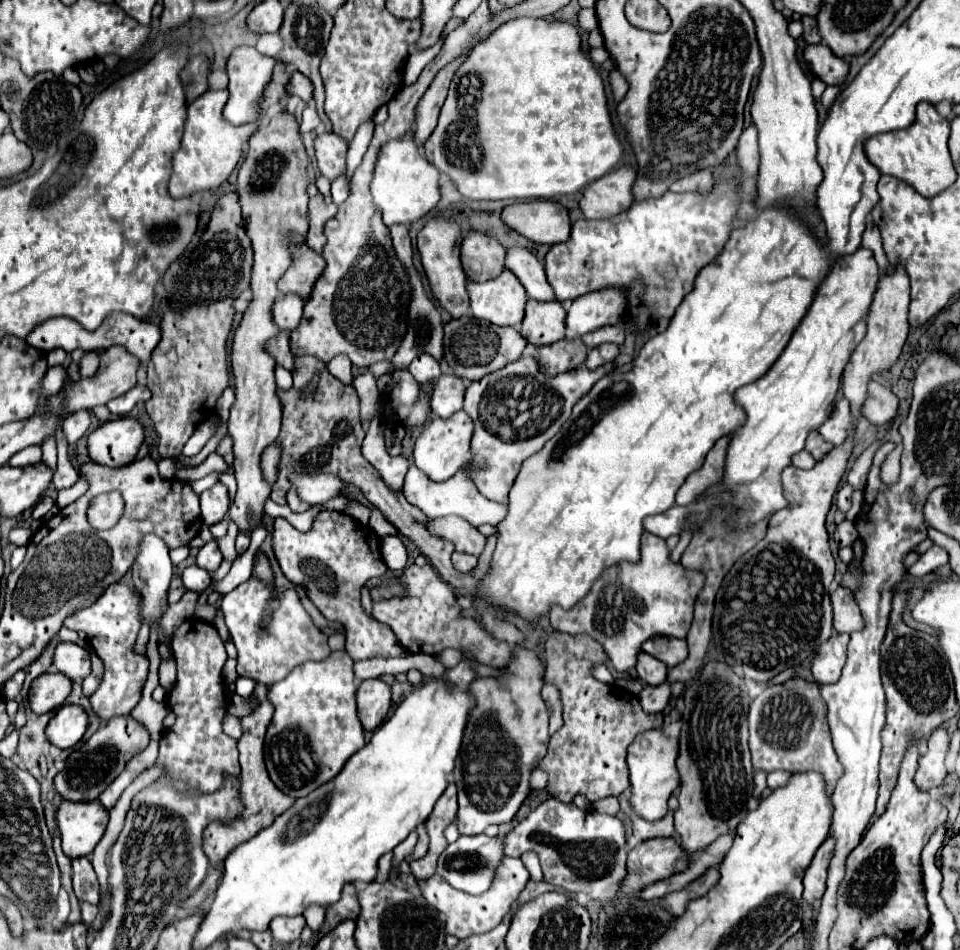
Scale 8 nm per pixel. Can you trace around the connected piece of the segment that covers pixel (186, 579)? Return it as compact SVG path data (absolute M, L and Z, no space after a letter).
M197 566L185 568L185 572L181 574L181 580L183 580L183 586L193 592L205 592L207 586L211 584L209 572L203 568L197 568Z

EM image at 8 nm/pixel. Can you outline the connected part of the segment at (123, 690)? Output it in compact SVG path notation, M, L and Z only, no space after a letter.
M125 582L111 584L89 608L71 614L65 620L65 626L77 632L85 632L89 644L97 650L97 656L105 664L103 680L97 692L89 698L93 712L105 722L115 716L127 716L141 700L141 690L149 672L149 660L145 656L137 656L131 648L141 628L139 596Z

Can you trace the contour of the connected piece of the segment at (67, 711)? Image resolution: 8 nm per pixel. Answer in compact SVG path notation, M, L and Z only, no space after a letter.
M61 706L57 714L51 718L51 724L47 724L47 740L51 740L53 746L65 750L75 746L87 730L87 714L81 706Z

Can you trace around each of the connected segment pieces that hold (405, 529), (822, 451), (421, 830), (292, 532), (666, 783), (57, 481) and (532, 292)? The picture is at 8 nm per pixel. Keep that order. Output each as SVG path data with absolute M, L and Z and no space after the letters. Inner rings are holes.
M295 356L295 372L293 372L293 388L289 390L277 390L281 404L283 404L283 426L281 434L277 438L277 444L281 448L281 460L279 460L279 472L277 480L271 490L271 500L277 504L285 504L285 494L287 494L287 476L301 472L301 474L321 474L321 472L331 472L337 474L343 482L349 486L355 486L363 490L363 496L383 512L383 516L405 536L409 538L421 554L431 558L429 562L433 568L441 574L445 582L459 590L467 590L467 594L475 592L479 586L479 580L483 580L485 572L481 574L461 574L455 570L451 562L453 554L453 544L449 540L439 540L437 536L431 536L427 532L427 522L429 518L409 504L401 492L393 492L379 472L363 458L361 454L361 444L365 438L361 420L359 420L359 396L351 384L343 384L335 380L327 370L325 364L317 356ZM319 376L319 382L313 390L311 396L303 396L305 386Z
M815 430L815 432L811 432L811 436L807 436L807 444L805 444L805 450L815 458L815 460L821 460L829 450L831 450L833 446L831 444L827 444L821 436L819 436L819 432Z
M419 824L419 826L417 826L417 834L419 834L419 840L417 840L417 844L415 844L413 854L407 858L407 862L419 860L419 858L423 858L423 856L427 854L427 848L429 848L429 836L427 836L427 832L425 832L425 826L423 826L423 824Z
M319 512L311 530L299 532L285 518L275 518L273 550L289 582L307 590L311 602L329 620L339 620L347 634L347 654L353 660L407 656L391 628L371 620L361 608L361 588L367 580L385 574L379 542L367 542L367 528L343 512Z
M661 728L647 730L629 744L627 748L627 764L629 764L629 780L631 780L631 804L635 812L645 820L659 820L667 814L667 800L673 790L679 786L679 772L675 768L675 760L679 754L677 738L669 738Z
M67 454L59 456L57 472L53 474L53 484L55 484L55 488L57 488L57 490L61 490L61 488L71 488L77 480L79 480L79 472L71 466L71 462L67 460Z
M509 248L505 258L505 268L509 268L525 286L527 296L539 302L555 300L553 288L545 278L543 264L525 248Z

